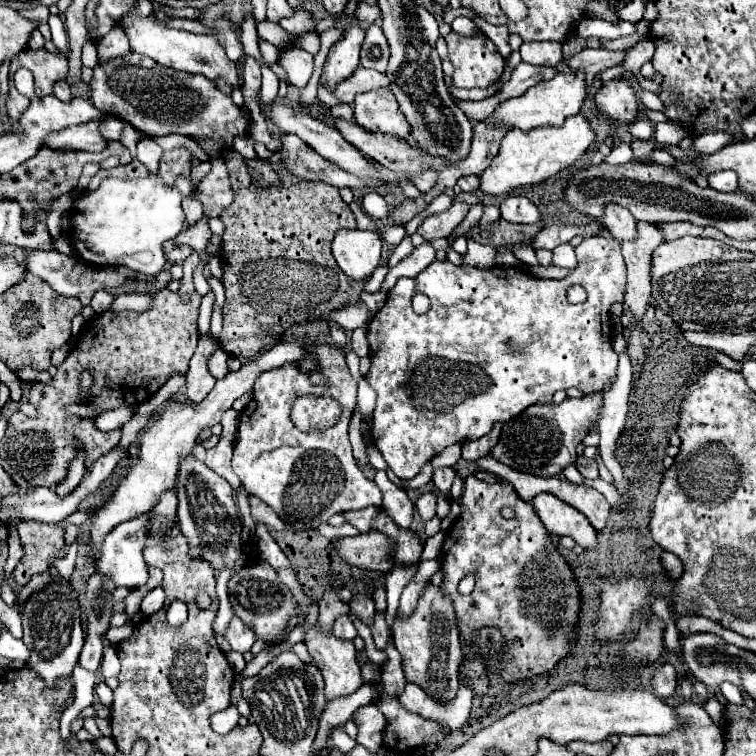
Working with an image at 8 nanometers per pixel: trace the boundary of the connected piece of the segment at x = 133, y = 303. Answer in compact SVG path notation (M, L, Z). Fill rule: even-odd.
M130 293L130 295L120 295L114 297L112 305L108 307L112 312L120 312L122 309L136 309L136 311L146 311L152 303L152 297L148 293Z

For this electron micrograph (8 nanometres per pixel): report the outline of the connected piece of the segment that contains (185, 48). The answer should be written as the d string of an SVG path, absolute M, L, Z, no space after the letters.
M152 15L134 21L134 25L126 29L126 35L130 39L130 49L134 53L146 55L164 67L170 67L176 71L186 71L186 73L200 73L210 81L224 79L230 83L232 89L244 89L236 63L226 59L226 53L222 51L222 47L218 47L218 43L214 43L214 39L210 39L208 35L194 35L188 31L162 27L162 25L154 23Z

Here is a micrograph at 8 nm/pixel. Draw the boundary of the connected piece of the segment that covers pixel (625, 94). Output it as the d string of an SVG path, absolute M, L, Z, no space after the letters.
M628 73L602 85L598 93L594 95L594 101L596 101L598 111L610 117L612 121L628 123L628 125L638 121L640 107L638 107L636 91L632 89Z

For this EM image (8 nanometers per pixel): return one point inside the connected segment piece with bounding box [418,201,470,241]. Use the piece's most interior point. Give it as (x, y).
(442, 224)

